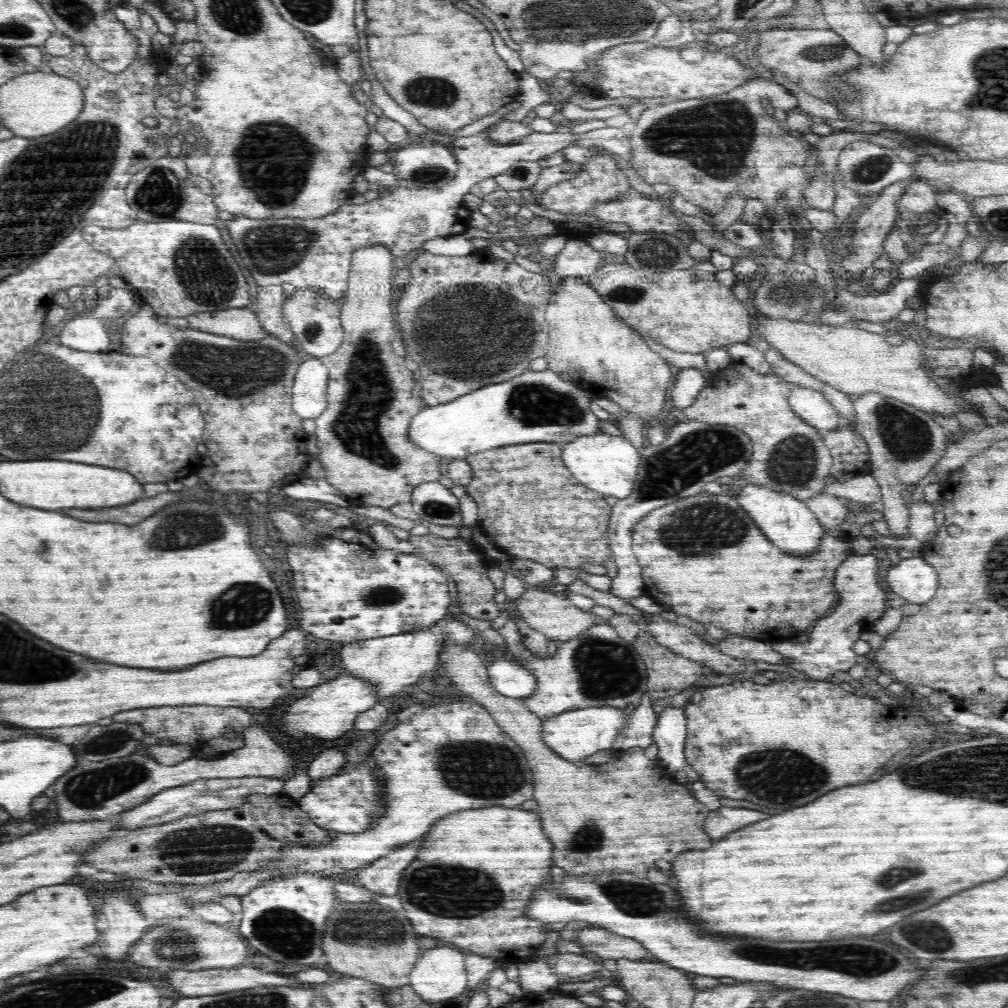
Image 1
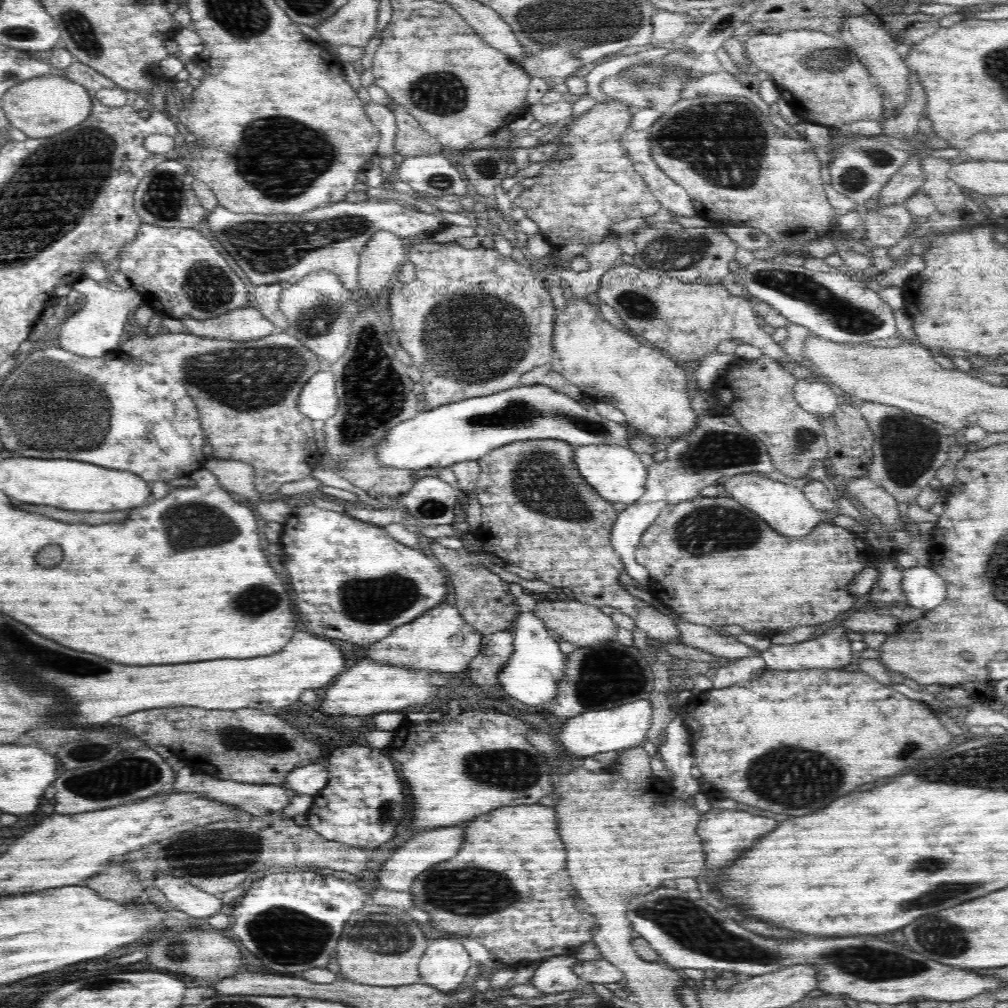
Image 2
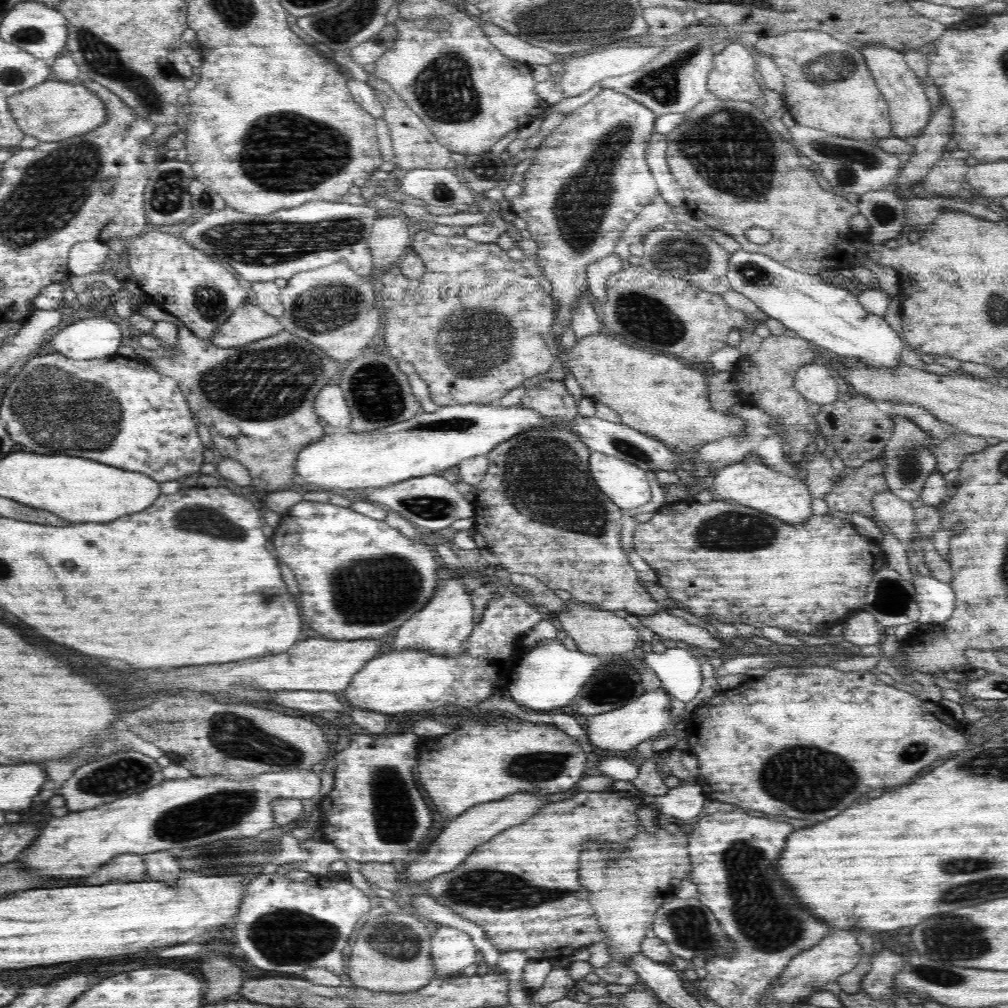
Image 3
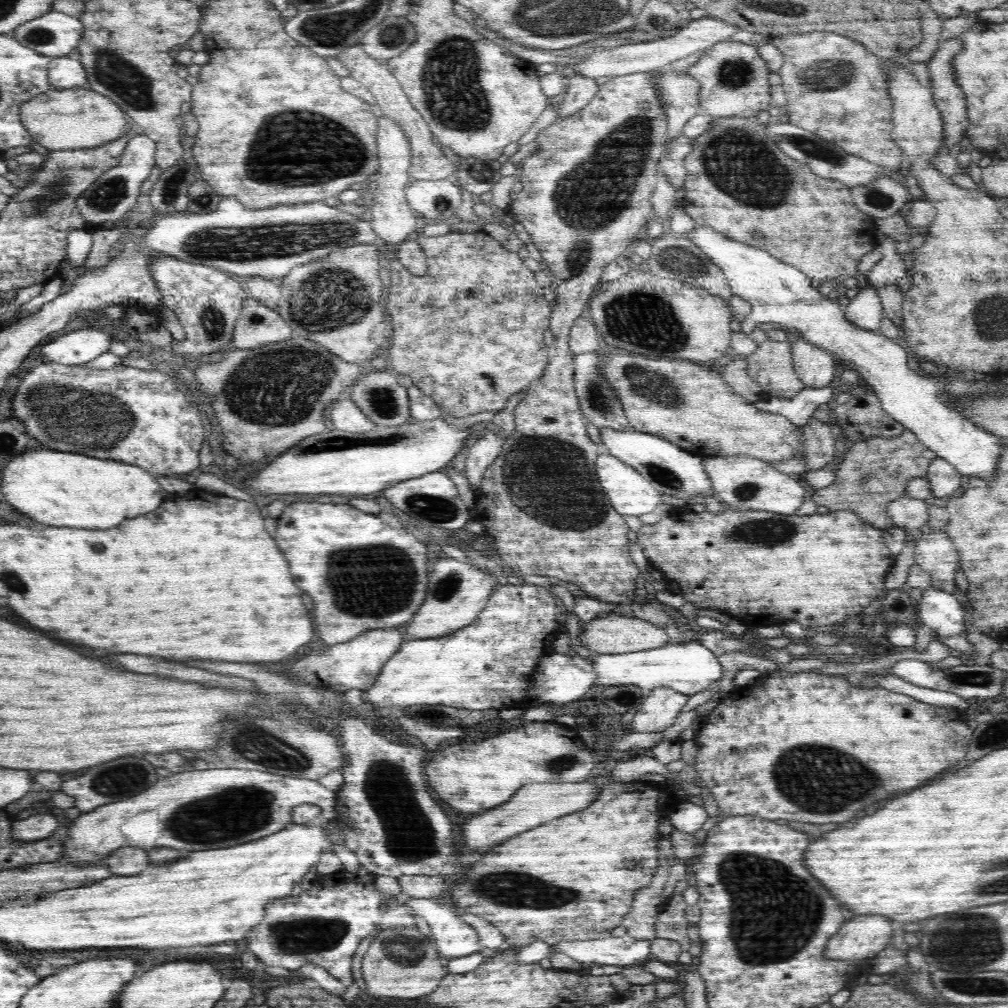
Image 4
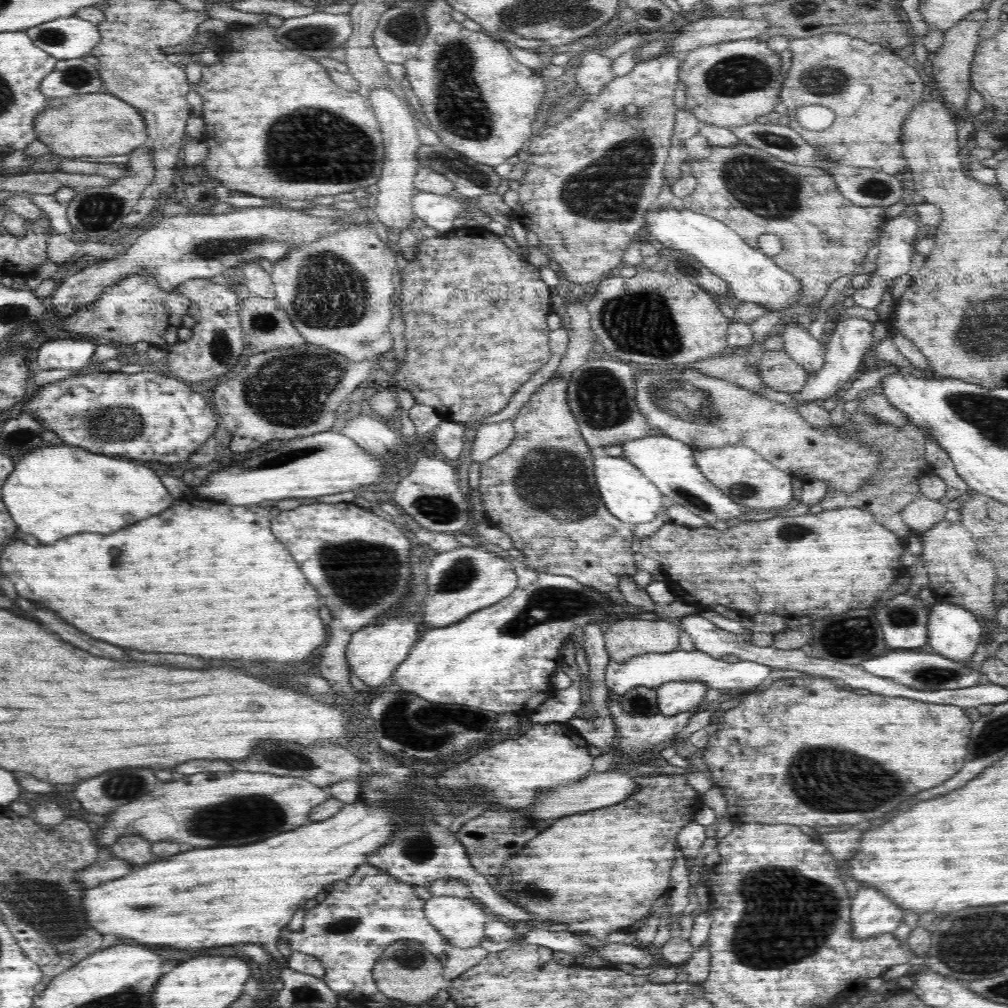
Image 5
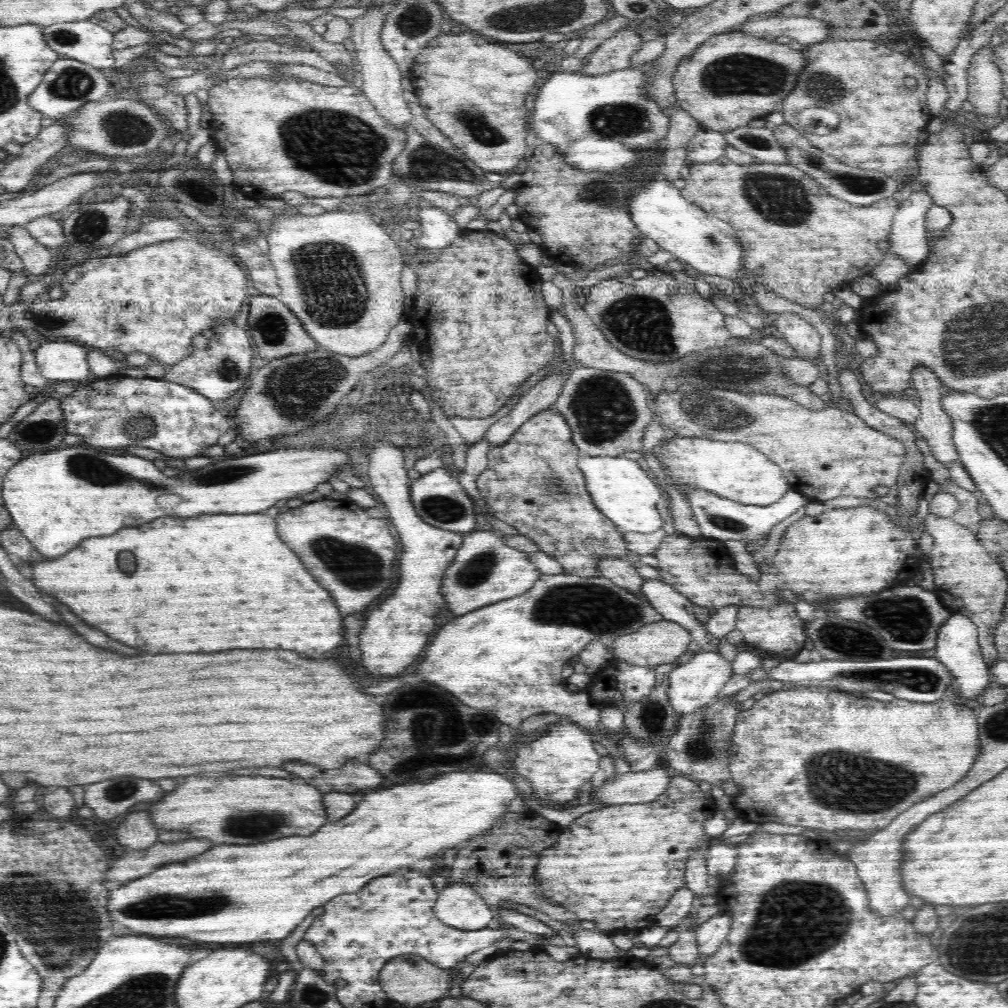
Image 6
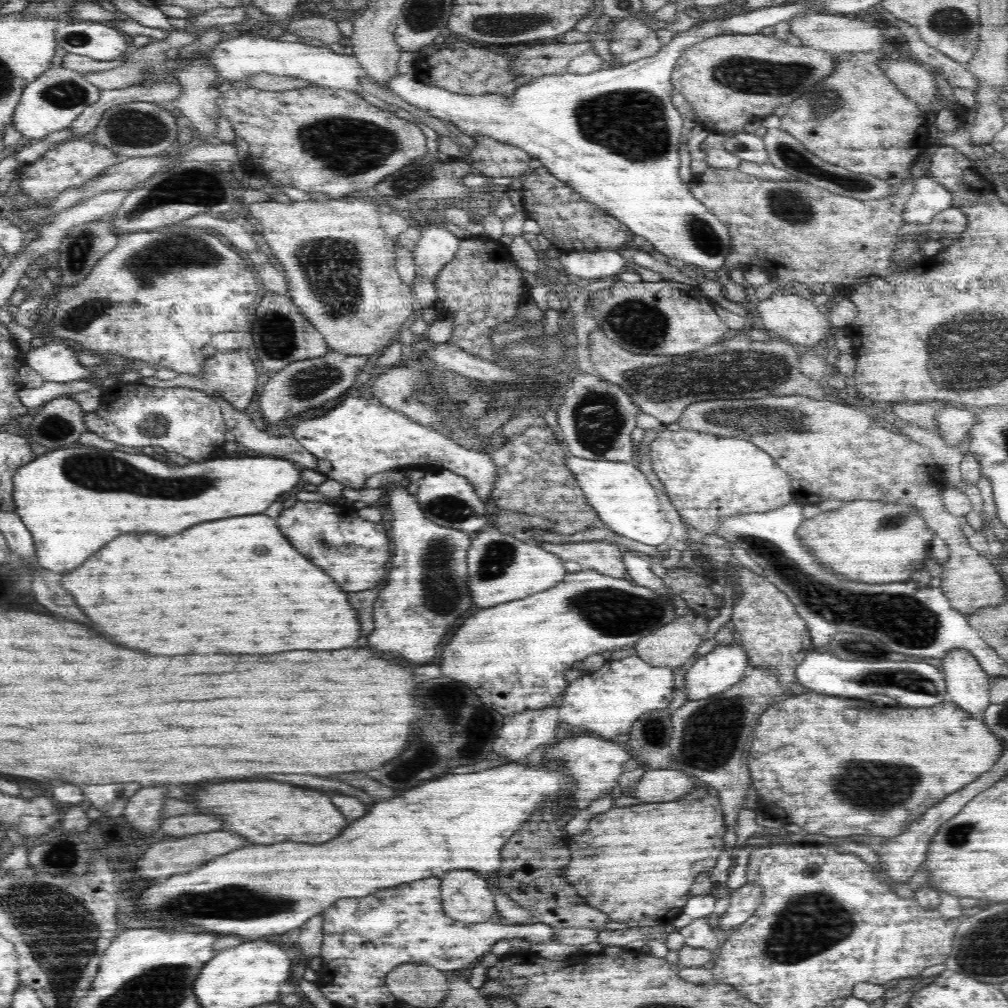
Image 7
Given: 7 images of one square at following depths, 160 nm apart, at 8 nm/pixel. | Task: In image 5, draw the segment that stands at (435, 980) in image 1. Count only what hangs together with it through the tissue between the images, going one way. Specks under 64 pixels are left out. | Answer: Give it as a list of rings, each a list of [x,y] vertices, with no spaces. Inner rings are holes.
[[[432,896],[425,901],[424,914],[440,935],[458,948],[478,946],[484,940],[484,924],[491,918],[489,912],[477,900],[457,896]]]

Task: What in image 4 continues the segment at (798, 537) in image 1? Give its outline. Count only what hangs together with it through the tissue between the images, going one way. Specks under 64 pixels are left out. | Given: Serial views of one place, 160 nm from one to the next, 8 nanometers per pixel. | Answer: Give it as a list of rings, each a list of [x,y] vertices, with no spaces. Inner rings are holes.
[[[748,455],[713,456],[705,457],[703,463],[706,474],[712,481],[712,489],[721,499],[721,503],[726,507],[733,507],[736,511],[768,511],[794,515],[806,500],[806,490],[800,485],[798,478],[778,471],[765,460]]]

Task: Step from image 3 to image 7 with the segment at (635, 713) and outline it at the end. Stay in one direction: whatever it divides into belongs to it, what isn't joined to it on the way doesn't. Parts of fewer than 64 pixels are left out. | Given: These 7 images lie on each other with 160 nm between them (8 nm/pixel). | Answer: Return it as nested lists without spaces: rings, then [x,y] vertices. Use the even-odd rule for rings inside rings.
[[[718,644],[687,670],[685,687],[688,701],[704,700],[728,690],[742,680],[748,666],[749,656],[743,644]]]

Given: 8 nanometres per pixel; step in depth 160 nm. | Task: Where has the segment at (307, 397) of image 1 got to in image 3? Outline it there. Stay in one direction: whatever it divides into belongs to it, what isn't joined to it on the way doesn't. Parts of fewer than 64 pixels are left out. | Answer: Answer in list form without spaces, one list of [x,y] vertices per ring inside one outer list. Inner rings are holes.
[[[338,386],[322,388],[322,392],[316,400],[316,412],[330,426],[346,429],[352,422],[352,413],[348,410],[342,390]]]

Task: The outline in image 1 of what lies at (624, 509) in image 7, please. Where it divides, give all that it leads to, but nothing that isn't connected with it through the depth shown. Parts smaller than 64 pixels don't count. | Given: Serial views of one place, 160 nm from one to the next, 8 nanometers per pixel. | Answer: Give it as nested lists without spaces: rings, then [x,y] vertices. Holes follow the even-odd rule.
[[[596,432],[592,436],[578,436],[572,442],[562,444],[562,460],[576,480],[584,486],[603,496],[623,499],[630,496],[634,488],[641,454],[624,435],[618,437]]]

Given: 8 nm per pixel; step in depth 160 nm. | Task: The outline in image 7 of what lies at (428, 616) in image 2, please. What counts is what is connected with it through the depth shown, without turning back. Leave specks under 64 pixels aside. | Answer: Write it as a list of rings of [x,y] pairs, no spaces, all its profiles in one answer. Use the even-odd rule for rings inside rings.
[[[495,526],[472,539],[466,560],[468,587],[474,606],[480,608],[520,600],[548,590],[563,581],[567,574],[564,561],[548,551],[548,546],[526,544],[515,536],[502,534]]]

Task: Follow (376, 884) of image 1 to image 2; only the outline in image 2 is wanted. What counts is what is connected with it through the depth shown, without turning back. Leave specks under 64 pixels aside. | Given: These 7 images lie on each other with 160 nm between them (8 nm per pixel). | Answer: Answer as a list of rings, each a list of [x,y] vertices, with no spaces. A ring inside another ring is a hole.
[[[464,822],[464,826],[452,825],[451,827],[440,827],[434,829],[428,829],[428,832],[420,831],[418,836],[414,836],[410,842],[406,842],[404,846],[399,846],[398,849],[392,851],[392,856],[385,860],[379,868],[379,884],[384,886],[386,890],[410,890],[412,882],[416,880],[416,876],[422,874],[424,870],[428,870],[440,864],[450,860],[458,854],[458,850],[462,848],[464,844],[464,836],[466,836],[466,828],[468,828],[469,822]]]

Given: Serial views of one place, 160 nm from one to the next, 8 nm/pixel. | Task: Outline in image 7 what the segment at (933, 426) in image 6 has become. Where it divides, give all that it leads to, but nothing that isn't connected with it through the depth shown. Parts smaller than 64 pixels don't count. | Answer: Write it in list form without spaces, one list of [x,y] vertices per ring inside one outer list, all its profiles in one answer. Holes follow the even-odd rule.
[[[947,404],[936,414],[938,433],[950,445],[964,445],[968,432],[976,424],[976,413],[973,408],[956,407]]]

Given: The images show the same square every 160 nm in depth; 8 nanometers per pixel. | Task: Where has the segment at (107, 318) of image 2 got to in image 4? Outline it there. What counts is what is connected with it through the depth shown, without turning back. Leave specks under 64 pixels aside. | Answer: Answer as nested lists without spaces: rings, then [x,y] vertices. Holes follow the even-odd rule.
[[[92,326],[88,329],[70,332],[70,334],[61,334],[58,338],[45,344],[41,351],[46,357],[46,362],[82,366],[102,356],[104,352],[108,352],[112,340],[114,338],[108,331]]]

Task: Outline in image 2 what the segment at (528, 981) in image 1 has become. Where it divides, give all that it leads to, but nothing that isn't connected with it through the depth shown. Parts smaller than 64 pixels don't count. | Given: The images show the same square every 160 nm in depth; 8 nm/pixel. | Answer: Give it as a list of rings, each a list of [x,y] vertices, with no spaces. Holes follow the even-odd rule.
[[[573,954],[554,956],[540,963],[530,982],[545,994],[560,994],[581,987],[582,981],[572,969],[577,962]]]

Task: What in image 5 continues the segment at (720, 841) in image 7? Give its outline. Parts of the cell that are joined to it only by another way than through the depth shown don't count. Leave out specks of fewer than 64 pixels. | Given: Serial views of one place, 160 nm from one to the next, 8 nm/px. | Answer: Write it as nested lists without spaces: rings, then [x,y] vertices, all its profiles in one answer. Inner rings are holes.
[[[644,775],[634,779],[636,779],[636,783],[638,783],[638,790],[636,790],[632,796],[628,796],[628,800],[624,800],[624,802],[620,802],[620,804],[614,804],[606,808],[556,819],[556,822],[554,822],[548,830],[544,830],[537,838],[530,840],[530,843],[526,844],[522,852],[514,854],[514,856],[507,861],[507,864],[502,868],[502,872],[500,872],[500,876],[496,876],[492,879],[488,878],[488,880],[492,882],[492,887],[494,887],[496,891],[500,891],[500,893],[502,893],[504,897],[510,899],[510,901],[524,907],[524,909],[526,909],[528,913],[532,913],[534,917],[540,917],[540,920],[546,920],[545,924],[550,924],[550,922],[566,922],[568,926],[572,926],[572,928],[568,928],[568,931],[571,933],[592,934],[592,936],[596,936],[596,938],[603,941],[608,938],[608,934],[611,932],[620,931],[624,926],[626,926],[627,930],[628,926],[632,926],[632,924],[636,924],[640,918],[648,916],[650,910],[652,910],[652,904],[654,904],[662,894],[667,893],[668,884],[670,884],[670,868],[674,866],[674,858],[676,858],[676,853],[672,854],[672,852],[674,852],[674,847],[676,847],[677,844],[678,832],[680,832],[690,820],[693,820],[694,814],[702,808],[703,801],[701,795],[698,795],[699,792],[690,786],[688,779],[686,779],[684,775]]]

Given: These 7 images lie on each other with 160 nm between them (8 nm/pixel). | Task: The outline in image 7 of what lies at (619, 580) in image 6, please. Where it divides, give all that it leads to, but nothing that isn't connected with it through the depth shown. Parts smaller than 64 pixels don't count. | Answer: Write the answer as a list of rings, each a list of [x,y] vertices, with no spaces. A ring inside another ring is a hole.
[[[606,540],[583,541],[577,545],[552,545],[548,546],[548,551],[563,561],[578,562],[582,571],[598,571],[617,579],[626,576],[620,548]]]

